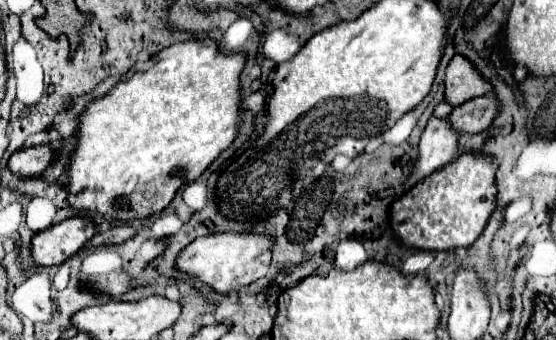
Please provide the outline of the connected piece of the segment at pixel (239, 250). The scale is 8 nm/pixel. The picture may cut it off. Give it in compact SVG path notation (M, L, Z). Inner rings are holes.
M224 231L224 233L212 233L206 237L200 237L192 241L178 257L178 269L198 277L218 293L228 293L232 289L240 289L244 285L250 285L252 281L266 275L272 259L272 243L274 237L268 233L236 233L236 231Z

